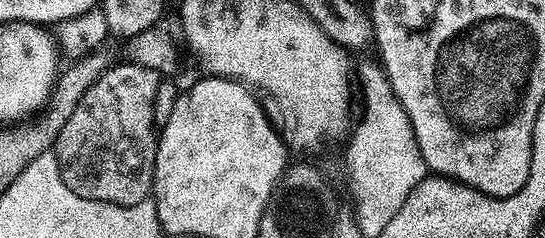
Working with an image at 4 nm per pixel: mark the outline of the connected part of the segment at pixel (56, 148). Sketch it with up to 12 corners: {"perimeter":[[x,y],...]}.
{"perimeter":[[114,63],[52,146],[95,202],[150,199],[163,76]]}

